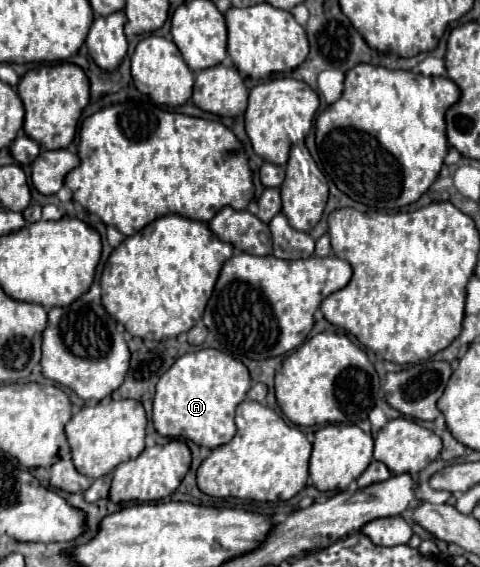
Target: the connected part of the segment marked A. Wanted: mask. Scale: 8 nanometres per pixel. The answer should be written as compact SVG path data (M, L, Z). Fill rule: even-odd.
M201 349L179 357L157 383L153 399L153 425L163 437L183 437L215 449L235 435L235 407L251 389L247 367L219 349Z

